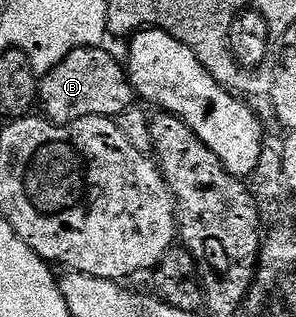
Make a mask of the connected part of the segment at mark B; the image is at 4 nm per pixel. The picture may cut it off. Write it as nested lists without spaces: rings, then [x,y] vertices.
[[[77,47],[60,65],[56,65],[40,79],[40,107],[46,110],[45,118],[51,123],[75,123],[84,117],[120,117],[135,102],[136,92],[130,85],[127,68],[118,64],[114,55],[109,55],[102,47]]]

